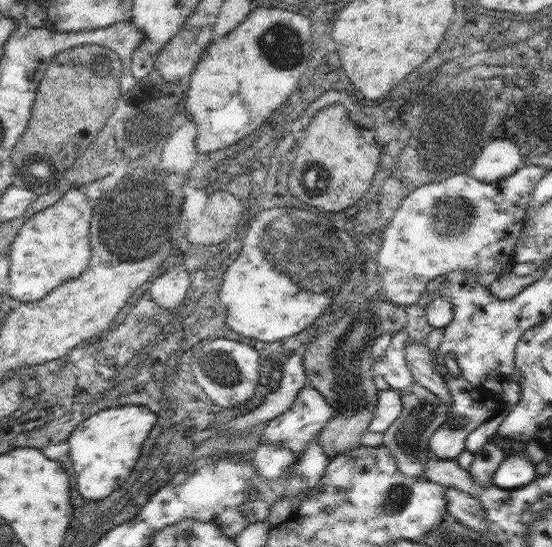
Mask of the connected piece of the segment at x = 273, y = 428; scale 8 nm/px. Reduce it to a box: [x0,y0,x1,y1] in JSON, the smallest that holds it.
[261,387,333,458]

